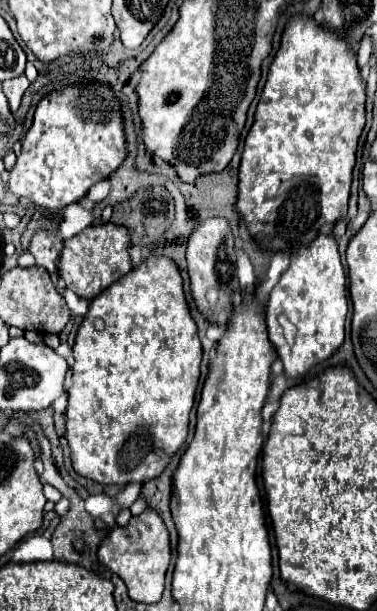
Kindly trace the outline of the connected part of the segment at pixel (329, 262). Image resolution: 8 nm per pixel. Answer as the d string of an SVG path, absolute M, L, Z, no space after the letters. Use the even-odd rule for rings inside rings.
M319 234L309 246L299 248L291 256L287 272L267 300L267 334L289 378L305 374L343 344L347 304L347 276L337 238L333 234Z

